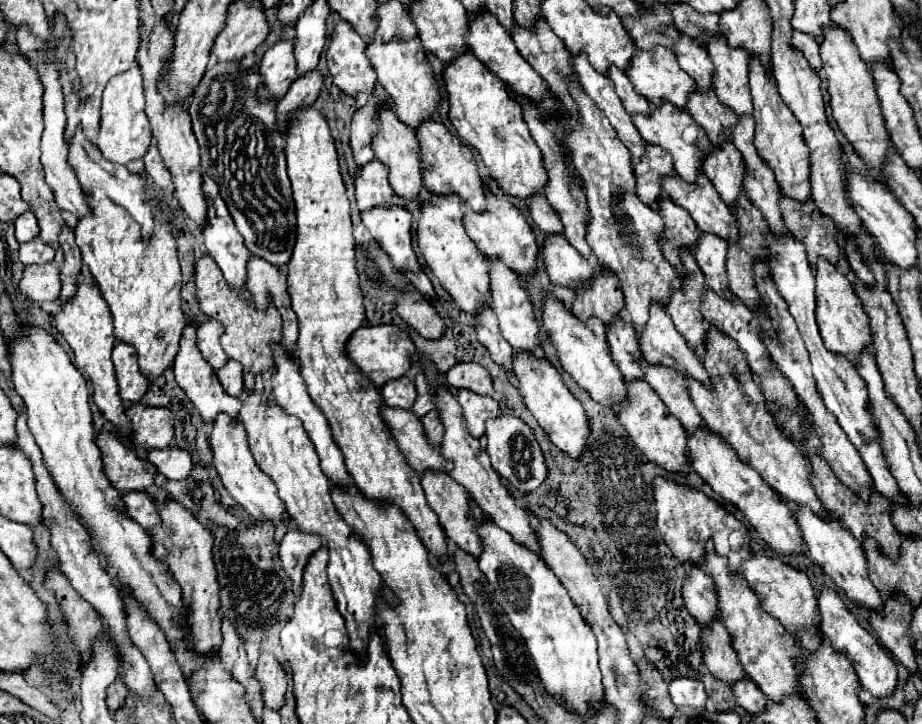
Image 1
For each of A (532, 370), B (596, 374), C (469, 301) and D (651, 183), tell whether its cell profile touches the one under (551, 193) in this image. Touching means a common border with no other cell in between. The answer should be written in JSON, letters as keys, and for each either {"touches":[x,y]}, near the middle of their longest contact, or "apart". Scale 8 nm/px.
{"A":"apart","B":"apart","C":"apart","D":"apart"}

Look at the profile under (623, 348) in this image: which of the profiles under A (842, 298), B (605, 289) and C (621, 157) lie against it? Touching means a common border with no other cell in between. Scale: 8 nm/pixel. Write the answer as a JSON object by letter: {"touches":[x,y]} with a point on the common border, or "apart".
{"A":"apart","B":{"touches":[613,320]},"C":{"touches":[632,324]}}

